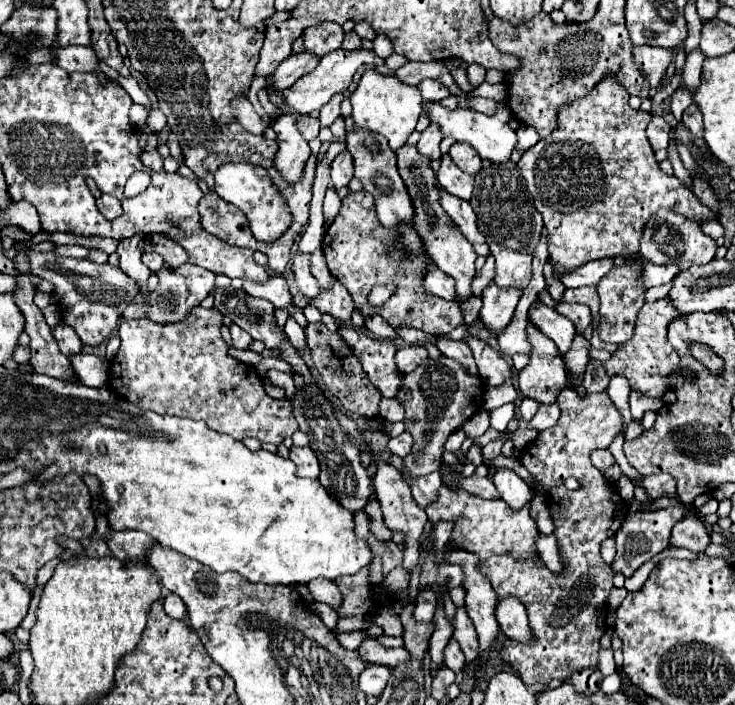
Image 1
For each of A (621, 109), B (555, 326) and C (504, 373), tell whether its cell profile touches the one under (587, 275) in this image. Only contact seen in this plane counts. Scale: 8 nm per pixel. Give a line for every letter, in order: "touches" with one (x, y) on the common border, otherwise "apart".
A: touches (584, 263)
B: apart
C: apart

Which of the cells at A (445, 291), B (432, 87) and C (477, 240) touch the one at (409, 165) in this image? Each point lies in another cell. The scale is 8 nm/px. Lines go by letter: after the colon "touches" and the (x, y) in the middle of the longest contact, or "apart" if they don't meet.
A: touches (447, 274)
B: apart
C: touches (455, 225)

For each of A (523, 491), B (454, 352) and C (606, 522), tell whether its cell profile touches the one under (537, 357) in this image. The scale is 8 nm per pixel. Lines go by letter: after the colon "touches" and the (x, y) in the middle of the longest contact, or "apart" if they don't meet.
A: apart
B: apart
C: touches (560, 392)

